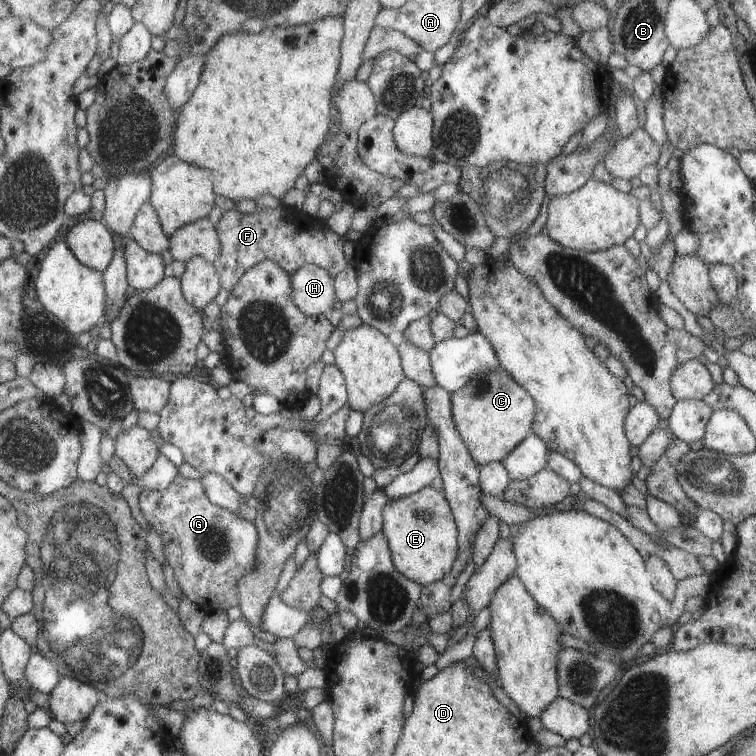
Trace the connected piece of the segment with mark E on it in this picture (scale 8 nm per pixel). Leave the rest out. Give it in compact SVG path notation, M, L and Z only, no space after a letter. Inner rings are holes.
M432 485L406 498L391 500L383 512L383 532L387 534L391 556L397 569L410 580L427 585L442 580L459 558L459 530L454 510L446 494Z

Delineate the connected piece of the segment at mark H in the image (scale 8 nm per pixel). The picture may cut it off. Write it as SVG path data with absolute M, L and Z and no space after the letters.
M306 264L291 274L294 300L314 318L330 311L336 302L335 277L320 266Z

